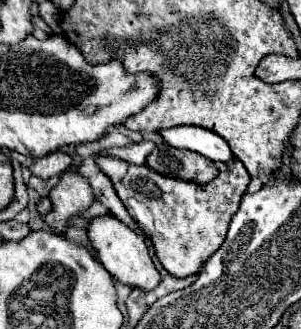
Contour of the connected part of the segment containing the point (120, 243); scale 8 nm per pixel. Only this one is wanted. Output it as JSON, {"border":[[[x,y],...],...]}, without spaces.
{"border":[[[113,216],[93,218],[91,224],[89,224],[87,234],[89,234],[89,240],[91,240],[95,252],[97,252],[99,262],[105,266],[105,270],[117,282],[121,282],[125,286],[131,286],[131,288],[141,288],[143,292],[151,292],[153,286],[157,286],[161,276],[159,276],[159,270],[155,268],[155,264],[149,256],[145,238],[141,234],[133,232],[131,228],[127,228],[123,222],[119,222]]]}

